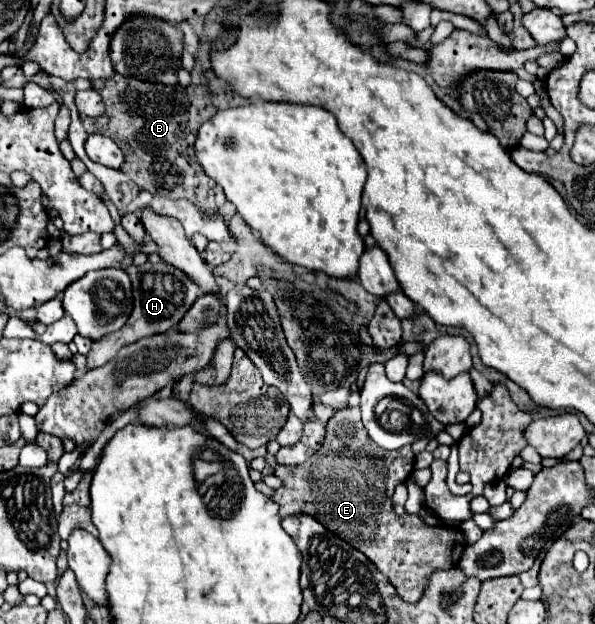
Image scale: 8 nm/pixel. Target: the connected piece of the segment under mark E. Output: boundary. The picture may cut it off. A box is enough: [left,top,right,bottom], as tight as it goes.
[270,408,464,602]

